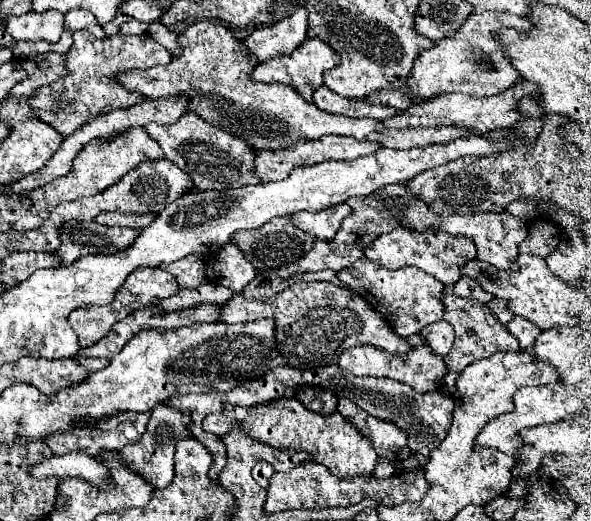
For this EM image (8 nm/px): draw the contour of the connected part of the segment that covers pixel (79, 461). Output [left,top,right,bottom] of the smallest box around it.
[29,452,111,488]

